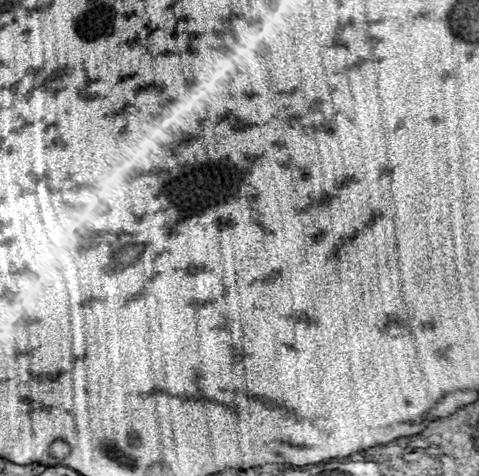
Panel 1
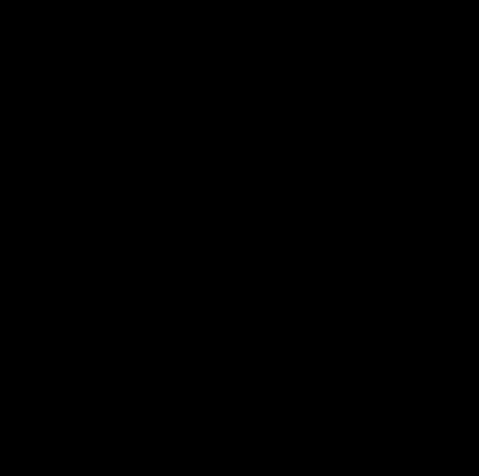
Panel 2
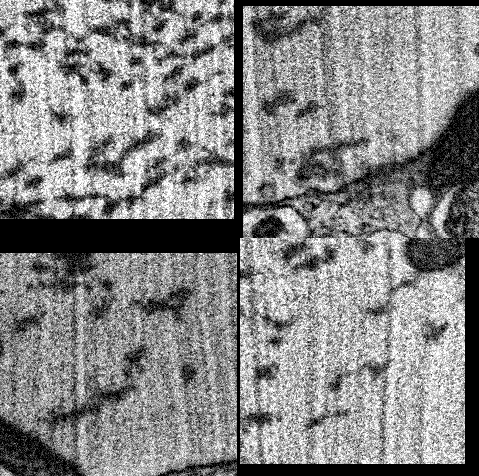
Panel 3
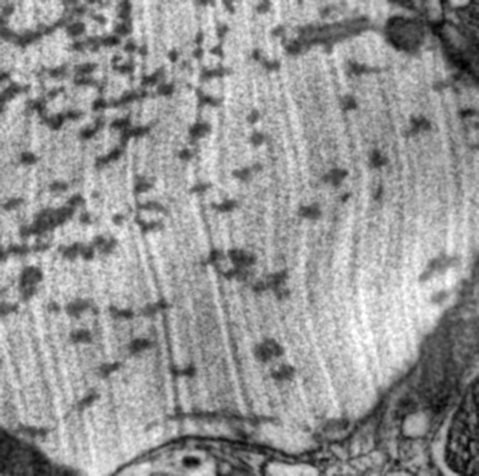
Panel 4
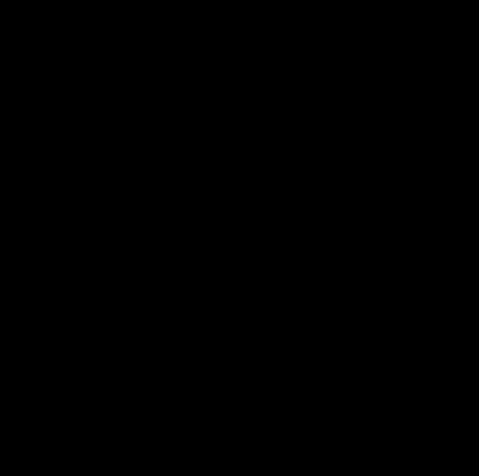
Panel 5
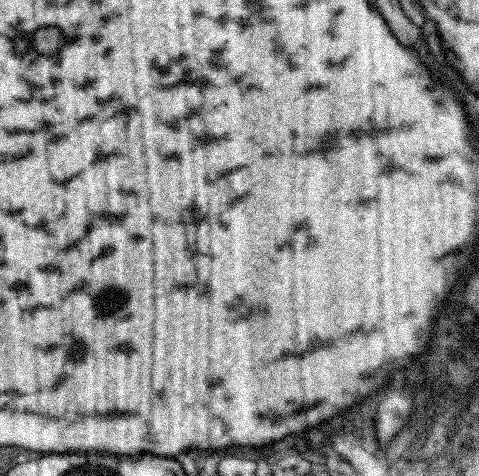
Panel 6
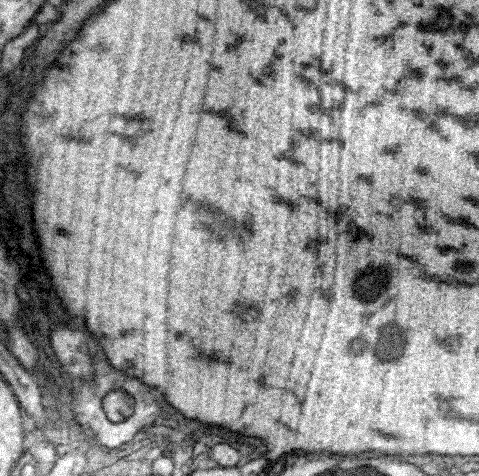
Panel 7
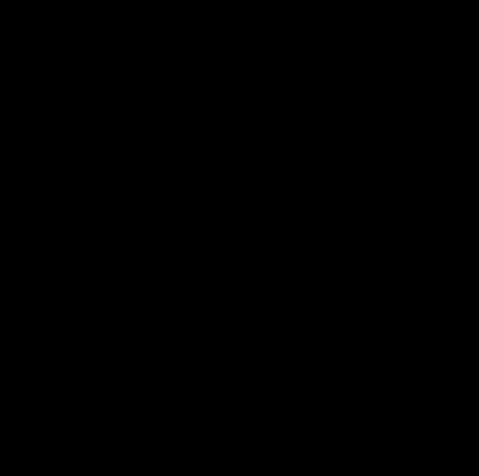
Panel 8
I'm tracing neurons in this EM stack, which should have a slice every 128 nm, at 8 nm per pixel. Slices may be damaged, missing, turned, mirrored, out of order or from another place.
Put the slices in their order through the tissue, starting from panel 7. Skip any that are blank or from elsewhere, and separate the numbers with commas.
7, 6, 4, 3, 1

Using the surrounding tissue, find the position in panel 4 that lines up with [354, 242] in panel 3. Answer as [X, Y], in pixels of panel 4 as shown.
[333, 31]

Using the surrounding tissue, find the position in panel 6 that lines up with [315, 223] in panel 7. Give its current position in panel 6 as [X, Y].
[173, 237]

